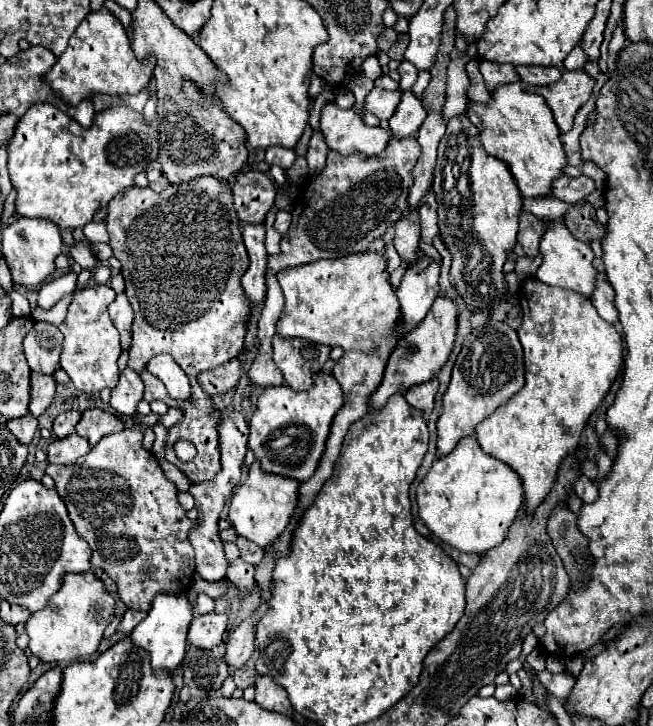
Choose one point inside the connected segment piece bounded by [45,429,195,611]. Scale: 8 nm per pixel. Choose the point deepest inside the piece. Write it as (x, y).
(118, 498)

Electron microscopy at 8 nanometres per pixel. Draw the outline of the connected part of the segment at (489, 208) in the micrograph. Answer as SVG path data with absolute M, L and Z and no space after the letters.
M467 115L453 117L447 123L447 131L439 141L439 155L437 155L437 167L435 167L435 179L433 179L433 191L437 195L437 215L439 215L439 233L443 237L443 243L453 255L451 263L451 281L455 283L461 299L473 309L491 309L493 299L505 297L505 275L503 275L503 263L507 261L507 251L513 249L517 243L517 229L519 229L519 213L521 213L521 191L517 185L513 185L513 177L509 177L509 169L501 165L495 157L487 155L481 141L479 131L469 123Z

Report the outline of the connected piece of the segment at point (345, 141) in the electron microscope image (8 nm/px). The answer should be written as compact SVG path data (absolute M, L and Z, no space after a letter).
M327 101L325 107L321 109L321 121L319 129L325 135L325 143L329 149L341 153L341 155L351 155L351 153L365 153L365 155L381 155L389 143L389 131L383 127L369 127L365 125L351 109L341 109L335 101Z

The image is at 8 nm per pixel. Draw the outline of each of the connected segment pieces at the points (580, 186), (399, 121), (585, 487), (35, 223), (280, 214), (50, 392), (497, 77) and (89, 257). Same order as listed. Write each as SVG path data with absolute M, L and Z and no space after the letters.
M563 175L561 179L553 181L553 191L557 199L563 199L565 203L577 203L577 201L583 201L585 195L595 191L595 183L585 175L575 179L569 175Z
M403 91L401 105L397 105L397 113L389 119L389 129L393 137L409 137L415 135L425 119L425 109L421 99L411 91Z
M579 477L575 483L575 493L581 497L583 503L593 503L599 497L599 489L595 487L593 481L589 481L587 477Z
M15 217L15 221L5 227L1 239L1 253L7 261L13 283L25 285L41 285L55 271L55 257L61 253L61 247L63 241L57 225L53 225L51 221L29 217Z
M277 211L277 217L275 217L273 227L275 227L281 235L285 235L285 233L287 233L289 223L291 223L291 213L287 213L287 211Z
M33 373L31 375L31 401L29 401L29 415L39 417L45 413L49 403L55 395L55 379L51 375Z
M481 61L479 71L483 73L483 79L485 79L485 85L487 85L489 91L493 87L497 87L499 83L513 83L513 81L519 79L513 65L497 65L497 63L491 63L491 61Z
M81 239L75 245L71 245L69 247L69 257L71 257L71 261L75 261L77 265L81 265L83 269L89 269L89 271L95 269L95 265L97 265L97 259L91 253L91 245L89 245L87 239Z

